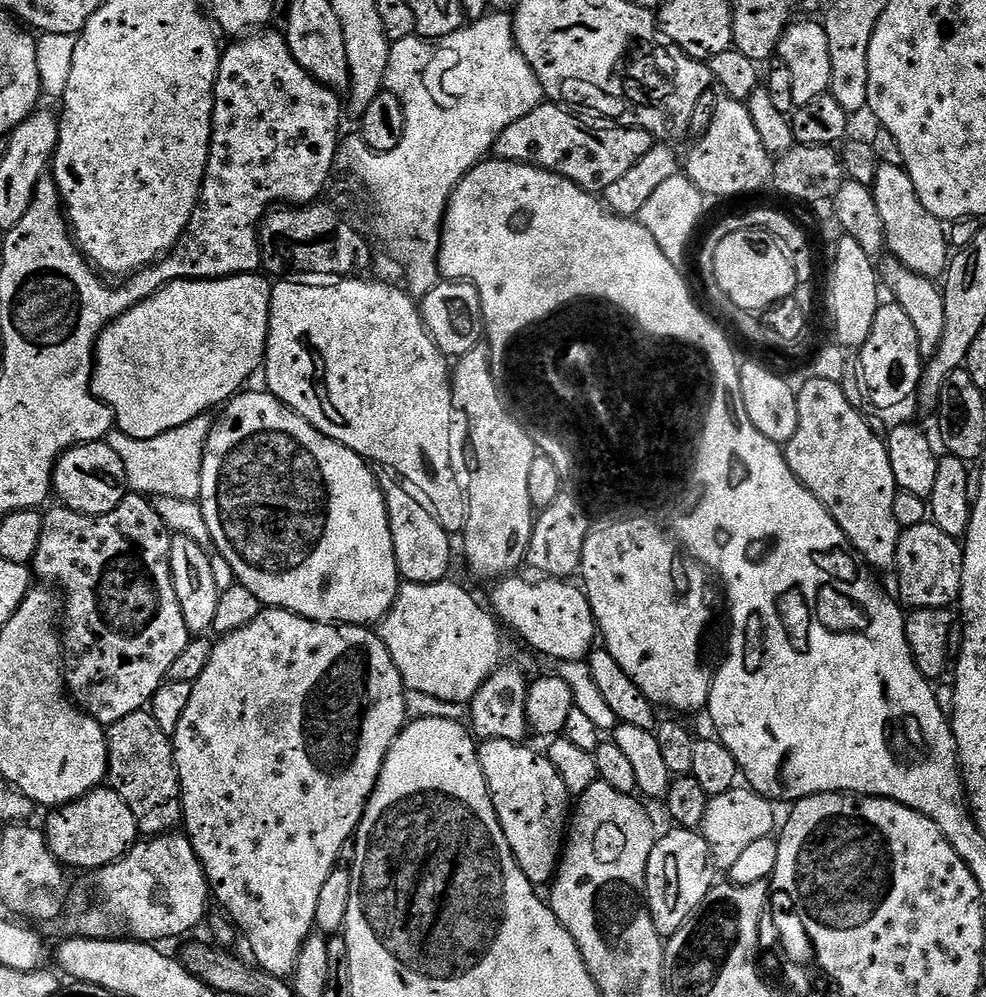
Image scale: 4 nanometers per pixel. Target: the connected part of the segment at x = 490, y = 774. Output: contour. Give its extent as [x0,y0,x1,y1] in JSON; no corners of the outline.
[478,740,570,886]

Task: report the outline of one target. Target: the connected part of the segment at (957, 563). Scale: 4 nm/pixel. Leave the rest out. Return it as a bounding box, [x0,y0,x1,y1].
[894,522,964,609]

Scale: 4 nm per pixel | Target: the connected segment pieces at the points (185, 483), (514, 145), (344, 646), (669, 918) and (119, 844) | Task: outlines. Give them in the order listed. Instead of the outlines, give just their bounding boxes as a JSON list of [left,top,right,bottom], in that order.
[[106,414,213,501],[495,102,654,194],[172,607,409,977],[646,827,718,938],[42,786,138,869]]

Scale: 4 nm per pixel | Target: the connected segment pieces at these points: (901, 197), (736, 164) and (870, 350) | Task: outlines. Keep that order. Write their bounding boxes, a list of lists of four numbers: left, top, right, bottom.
[[871,163,950,277],[686,98,774,197],[858,303,926,408]]

